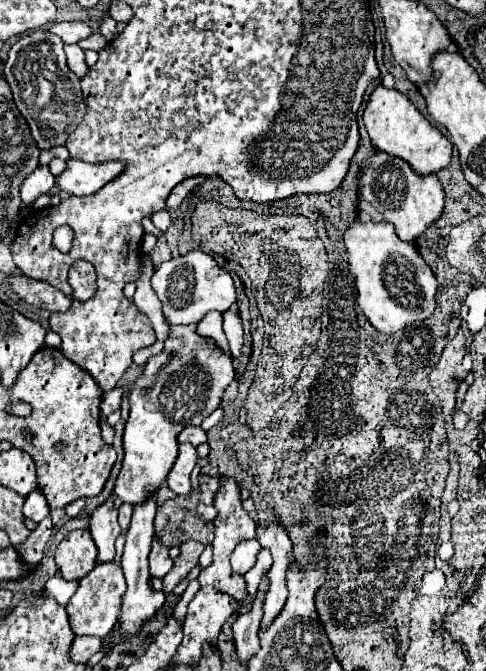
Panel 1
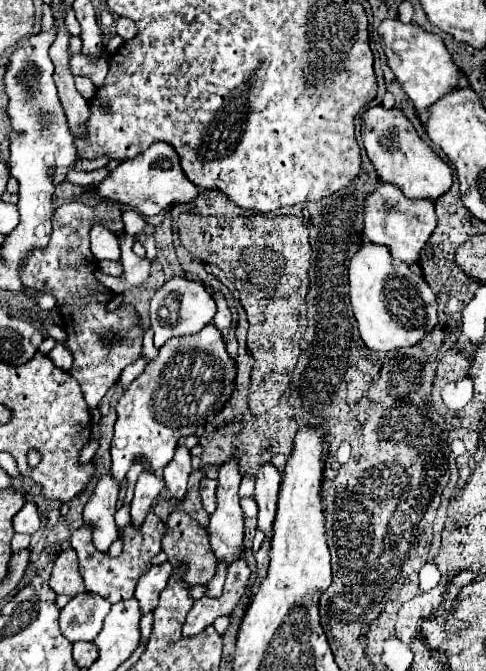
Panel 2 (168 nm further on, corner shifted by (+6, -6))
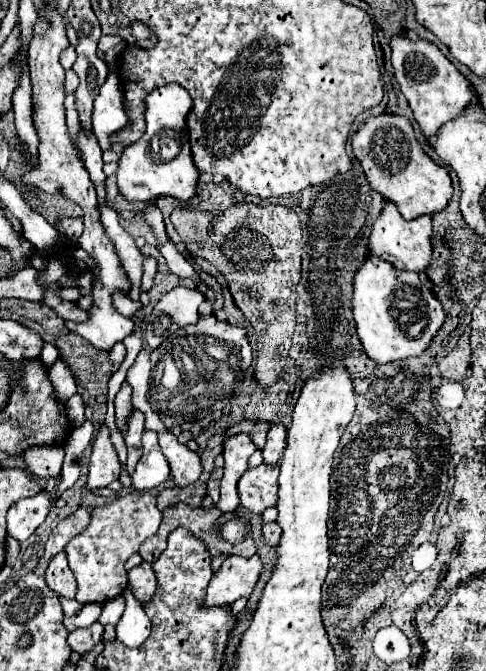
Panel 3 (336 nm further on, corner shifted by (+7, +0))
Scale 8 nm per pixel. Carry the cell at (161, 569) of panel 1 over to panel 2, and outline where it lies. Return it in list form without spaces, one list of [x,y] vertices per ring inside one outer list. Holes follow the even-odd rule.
[[[148,511],[148,517],[140,525],[140,529],[132,529],[132,523],[128,523],[124,529],[118,529],[118,535],[122,537],[122,553],[116,559],[110,559],[108,553],[102,553],[98,549],[94,549],[92,525],[82,525],[80,529],[76,529],[70,537],[70,547],[78,555],[78,567],[80,567],[80,575],[84,579],[86,591],[94,593],[94,595],[100,595],[100,597],[108,599],[110,603],[130,599],[134,595],[138,577],[146,569],[150,569],[150,559],[156,553],[160,553],[160,539],[162,539],[164,531],[166,531],[164,523],[152,511]]]

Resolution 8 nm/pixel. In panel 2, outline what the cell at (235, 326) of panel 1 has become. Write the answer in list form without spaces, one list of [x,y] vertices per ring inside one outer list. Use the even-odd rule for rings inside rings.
[[[212,291],[212,297],[214,297],[216,307],[218,307],[218,311],[216,311],[212,323],[214,323],[222,333],[226,333],[226,329],[230,327],[230,309],[228,309],[226,299],[224,299],[224,295],[222,295],[220,291]]]

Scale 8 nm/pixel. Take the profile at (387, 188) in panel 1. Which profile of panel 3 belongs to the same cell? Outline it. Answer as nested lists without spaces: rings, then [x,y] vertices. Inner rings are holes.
[[[385,203],[377,221],[373,223],[371,237],[369,237],[369,249],[379,259],[385,259],[393,263],[397,269],[407,271],[425,271],[429,259],[431,259],[431,215],[421,215],[417,219],[403,219],[395,203]]]

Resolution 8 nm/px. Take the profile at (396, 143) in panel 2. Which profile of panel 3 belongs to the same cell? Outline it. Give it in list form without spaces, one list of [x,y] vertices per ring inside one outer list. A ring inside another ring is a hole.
[[[381,113],[363,121],[359,131],[351,139],[353,155],[359,159],[371,187],[379,191],[385,199],[399,207],[405,219],[415,219],[419,215],[433,215],[449,203],[453,195],[449,171],[437,165],[415,139],[413,127],[407,117]]]

